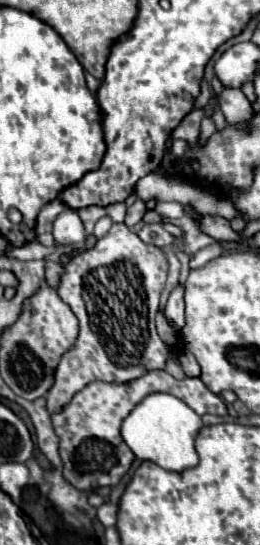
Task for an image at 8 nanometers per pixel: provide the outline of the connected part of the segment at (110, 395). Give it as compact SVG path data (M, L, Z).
M149 371L139 379L129 383L105 383L93 381L83 391L75 393L75 397L59 411L51 415L55 433L59 437L59 455L63 461L63 479L71 483L79 491L93 491L97 487L113 487L131 467L135 455L123 441L119 429L121 421L131 413L131 409L143 401L151 393L169 393L187 403L197 415L213 413L227 415L225 403L221 397L211 393L201 379L185 377L177 381L167 371Z

